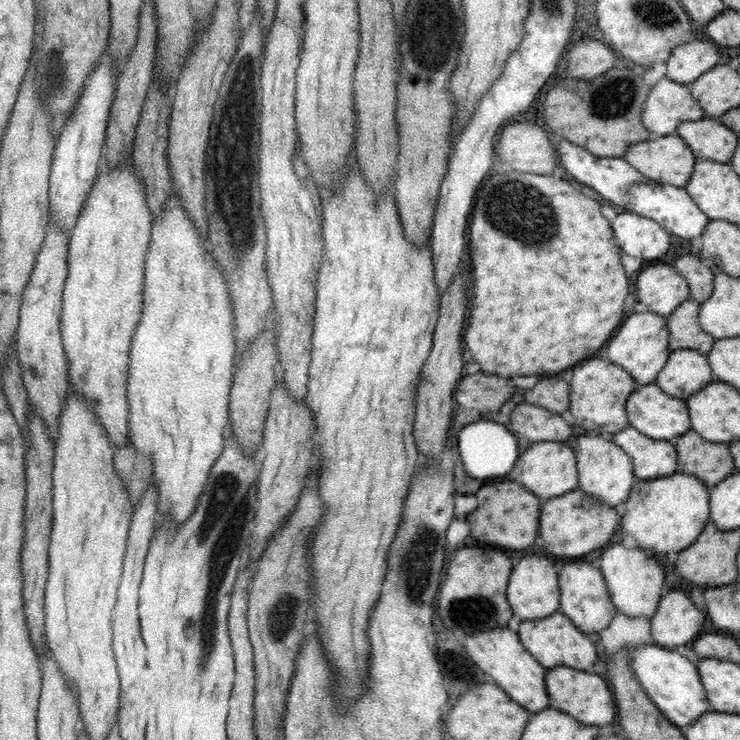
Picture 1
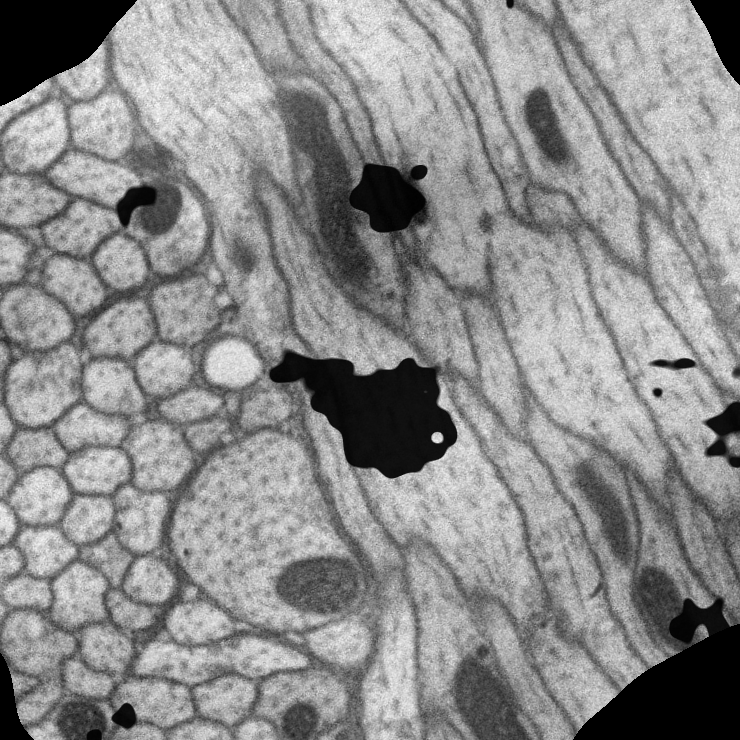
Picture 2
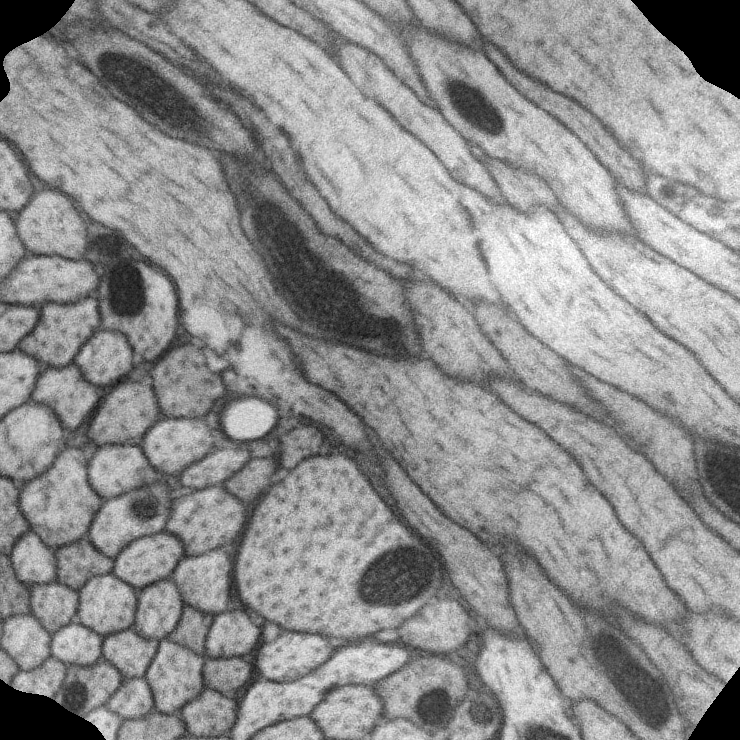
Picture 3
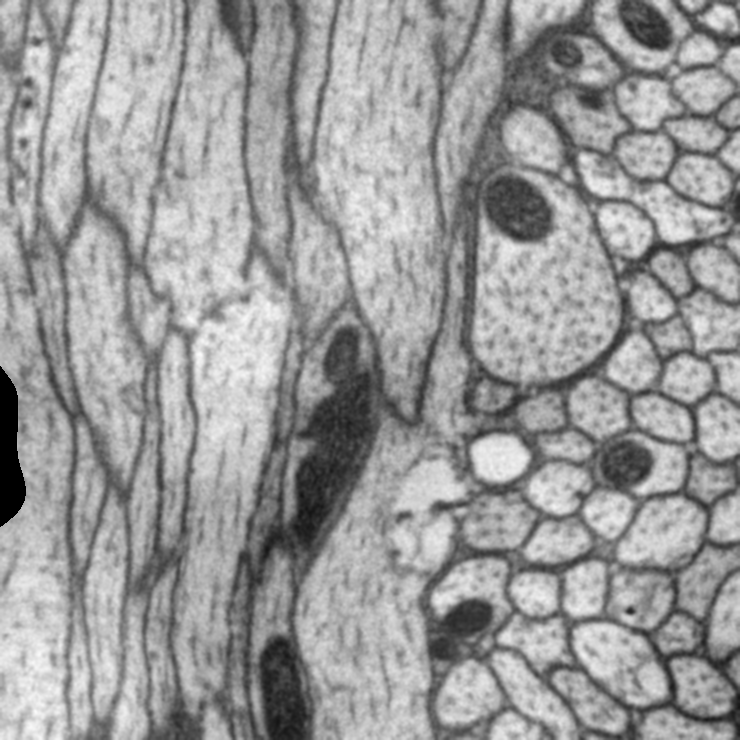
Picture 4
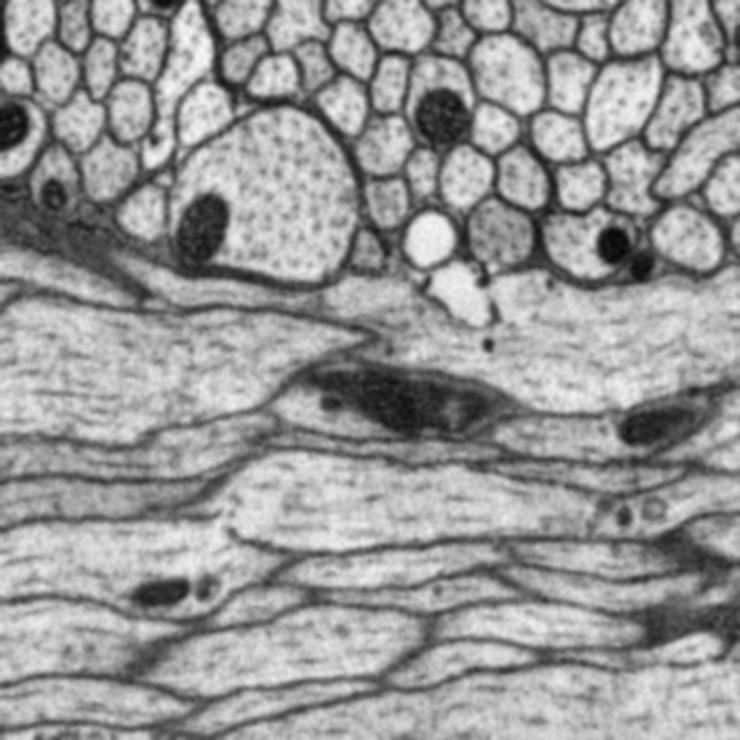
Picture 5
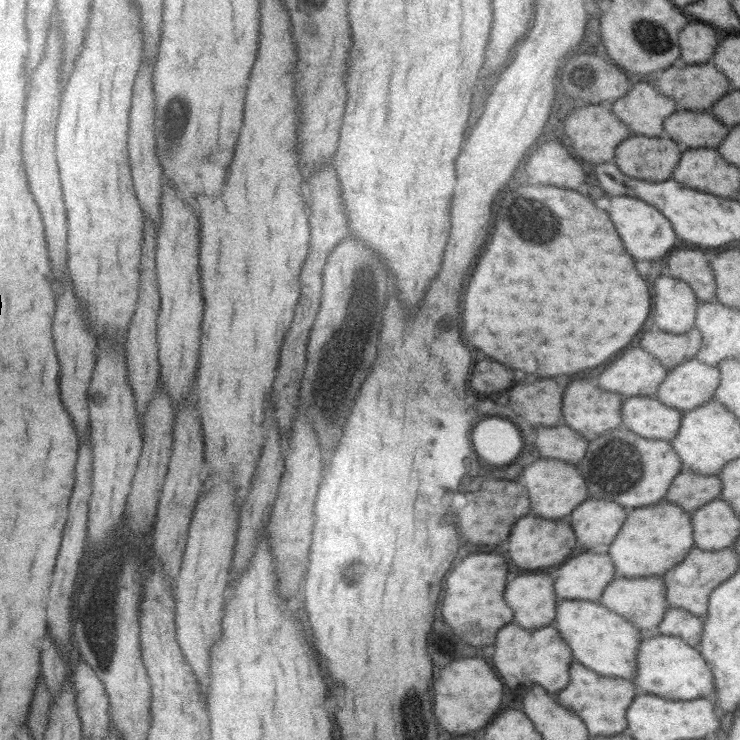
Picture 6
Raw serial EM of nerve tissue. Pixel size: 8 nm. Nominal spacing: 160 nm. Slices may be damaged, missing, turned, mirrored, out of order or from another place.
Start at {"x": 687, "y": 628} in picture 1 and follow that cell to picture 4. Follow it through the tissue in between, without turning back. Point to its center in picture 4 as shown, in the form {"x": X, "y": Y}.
{"x": 678, "y": 634}

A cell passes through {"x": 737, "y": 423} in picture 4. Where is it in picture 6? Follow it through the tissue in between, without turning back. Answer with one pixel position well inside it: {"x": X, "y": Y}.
{"x": 711, "y": 437}

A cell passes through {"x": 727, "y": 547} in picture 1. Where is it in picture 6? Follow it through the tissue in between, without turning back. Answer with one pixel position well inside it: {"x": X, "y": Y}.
{"x": 688, "y": 587}

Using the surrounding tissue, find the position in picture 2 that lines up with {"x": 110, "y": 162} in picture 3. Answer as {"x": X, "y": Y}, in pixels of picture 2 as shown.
{"x": 195, "y": 87}

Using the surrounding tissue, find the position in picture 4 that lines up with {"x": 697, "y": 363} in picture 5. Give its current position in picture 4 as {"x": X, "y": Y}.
{"x": 334, "y": 712}

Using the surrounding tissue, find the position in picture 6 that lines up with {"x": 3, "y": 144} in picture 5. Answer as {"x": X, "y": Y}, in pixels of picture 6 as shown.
{"x": 630, "y": 26}

